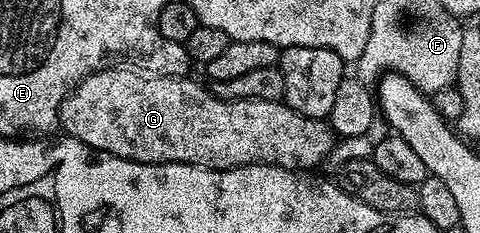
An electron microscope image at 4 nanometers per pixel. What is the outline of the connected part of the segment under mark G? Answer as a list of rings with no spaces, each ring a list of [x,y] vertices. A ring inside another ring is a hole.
[[[129,67],[102,69],[99,73],[88,75],[79,85],[74,86],[65,103],[58,108],[58,124],[63,134],[75,137],[77,141],[83,141],[88,147],[99,149],[101,153],[110,153],[114,157],[123,157],[129,161],[152,163],[153,165],[163,165],[165,161],[171,161],[172,163],[184,163],[185,165],[200,165],[203,169],[234,169],[238,165],[263,164],[279,165],[285,169],[310,171],[315,168],[313,165],[320,164],[334,149],[336,134],[325,120],[300,115],[282,101],[225,101],[216,94],[211,93],[205,84],[197,85],[196,82],[190,80],[189,76],[155,77]]]

